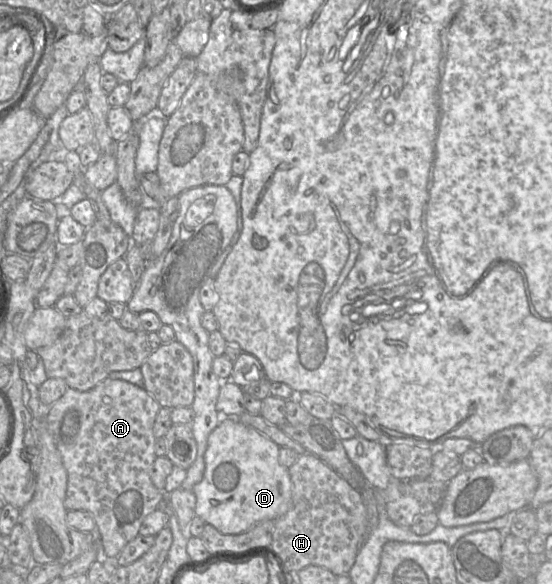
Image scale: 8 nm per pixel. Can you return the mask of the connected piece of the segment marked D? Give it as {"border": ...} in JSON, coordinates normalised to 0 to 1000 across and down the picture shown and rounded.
{"border":[[[402,714],[377,748],[371,807],[350,842],[355,849],[353,882],[402,914],[435,914],[480,890],[498,890],[525,870],[529,825],[522,801],[507,793],[505,769],[496,755],[428,716]]]}

